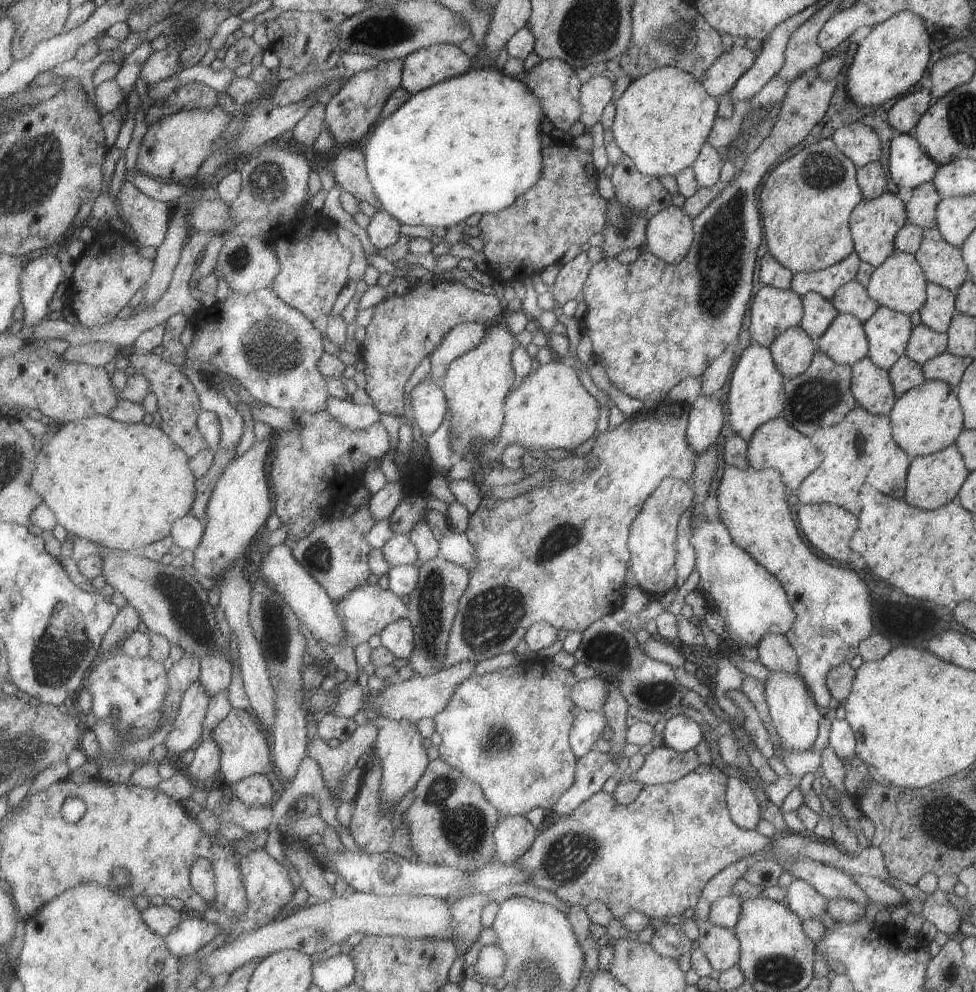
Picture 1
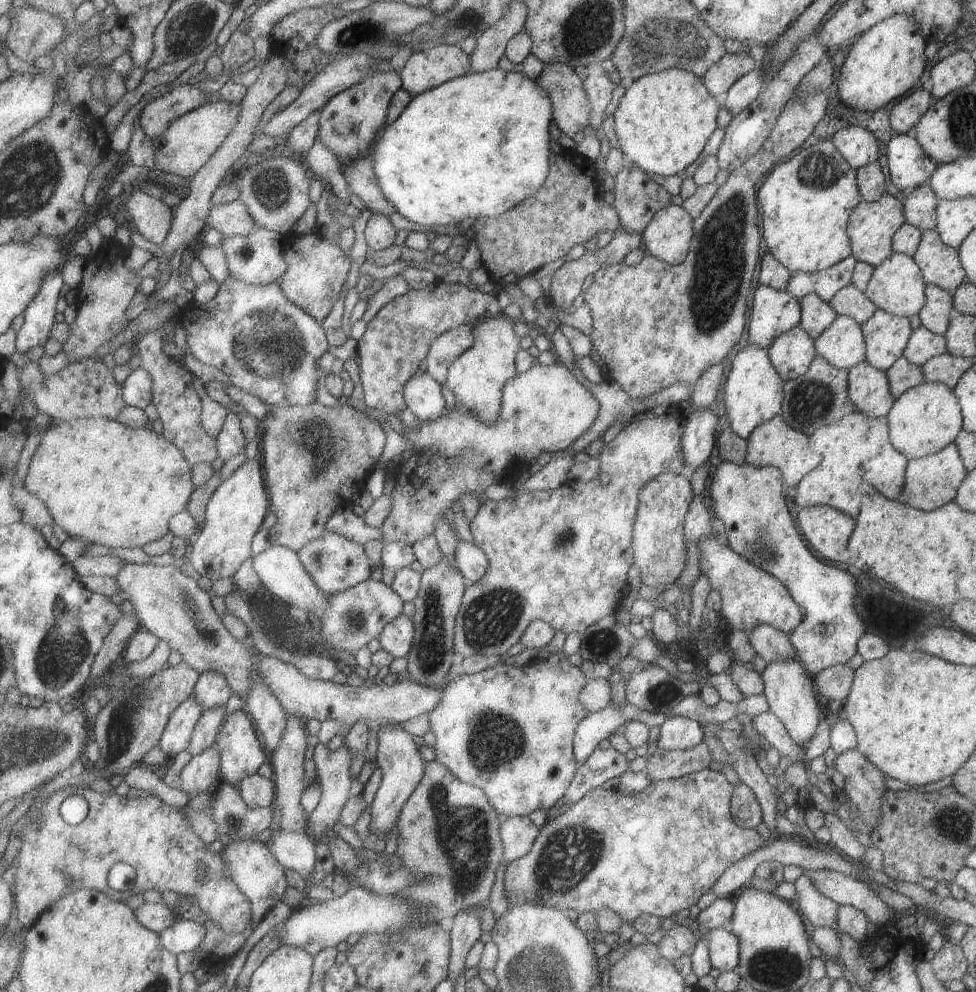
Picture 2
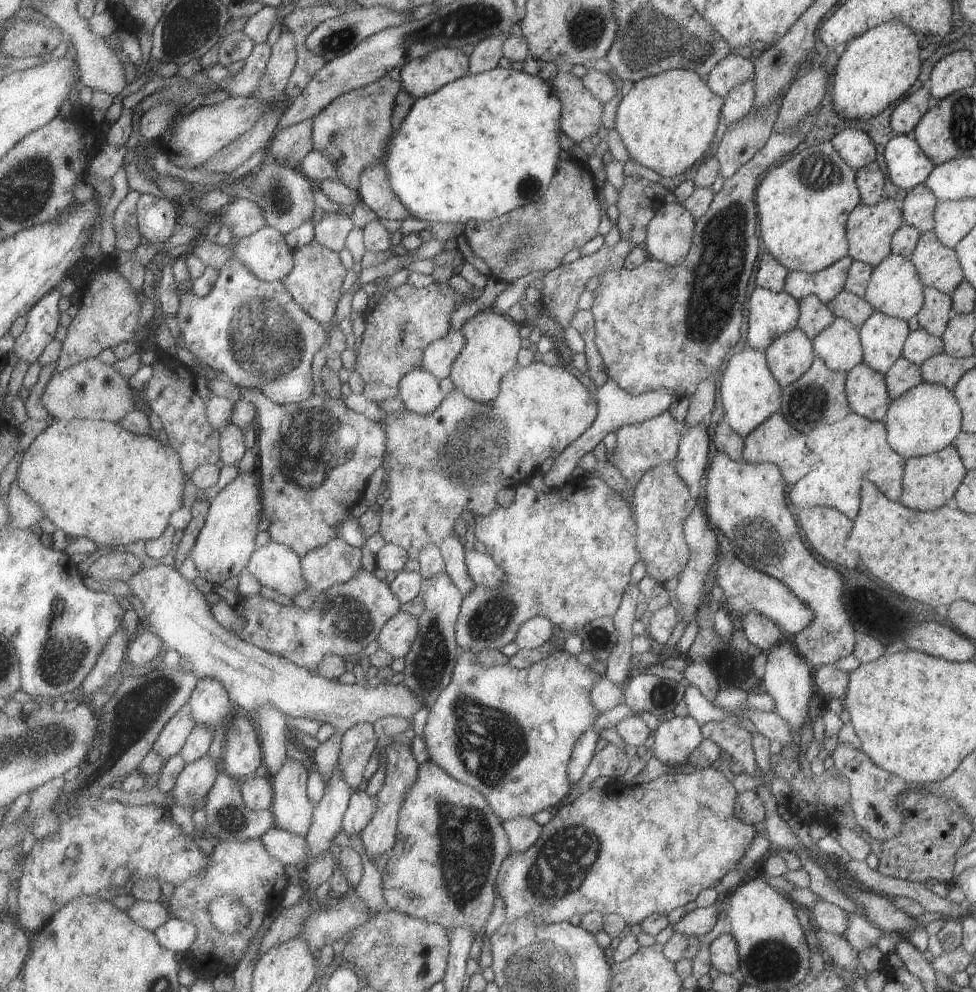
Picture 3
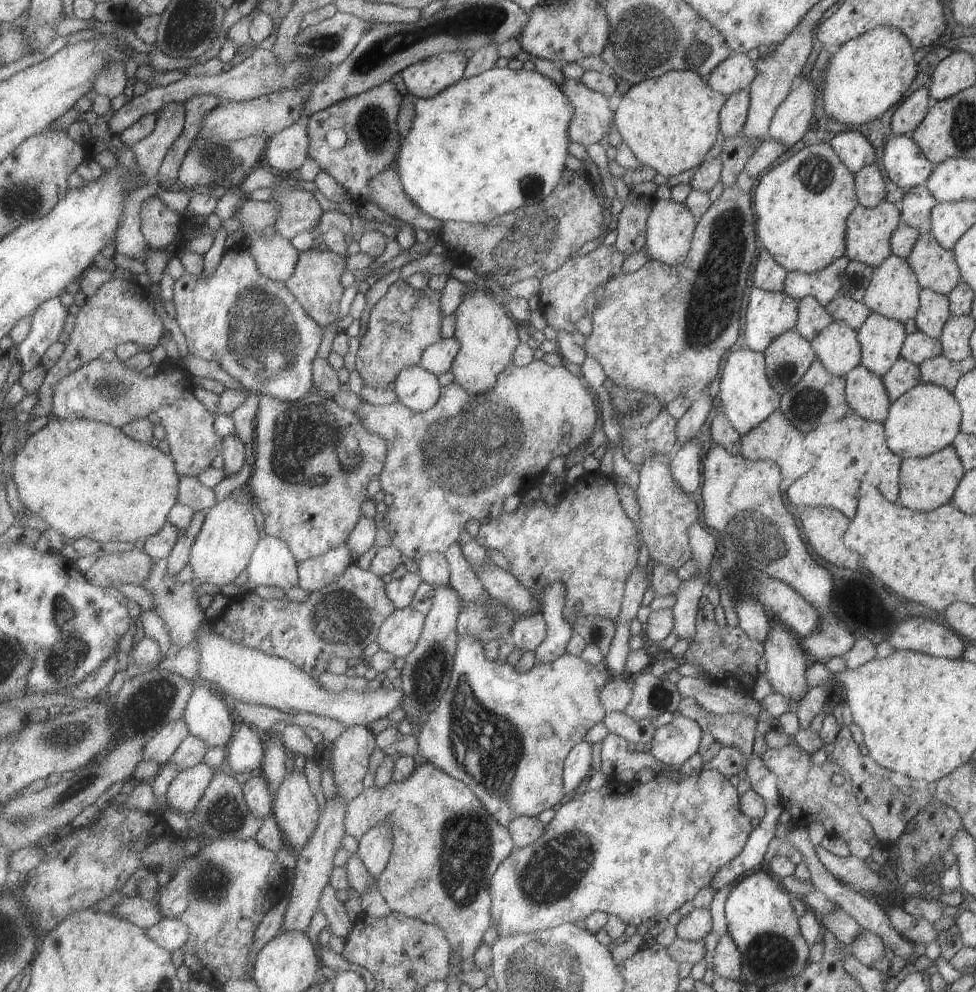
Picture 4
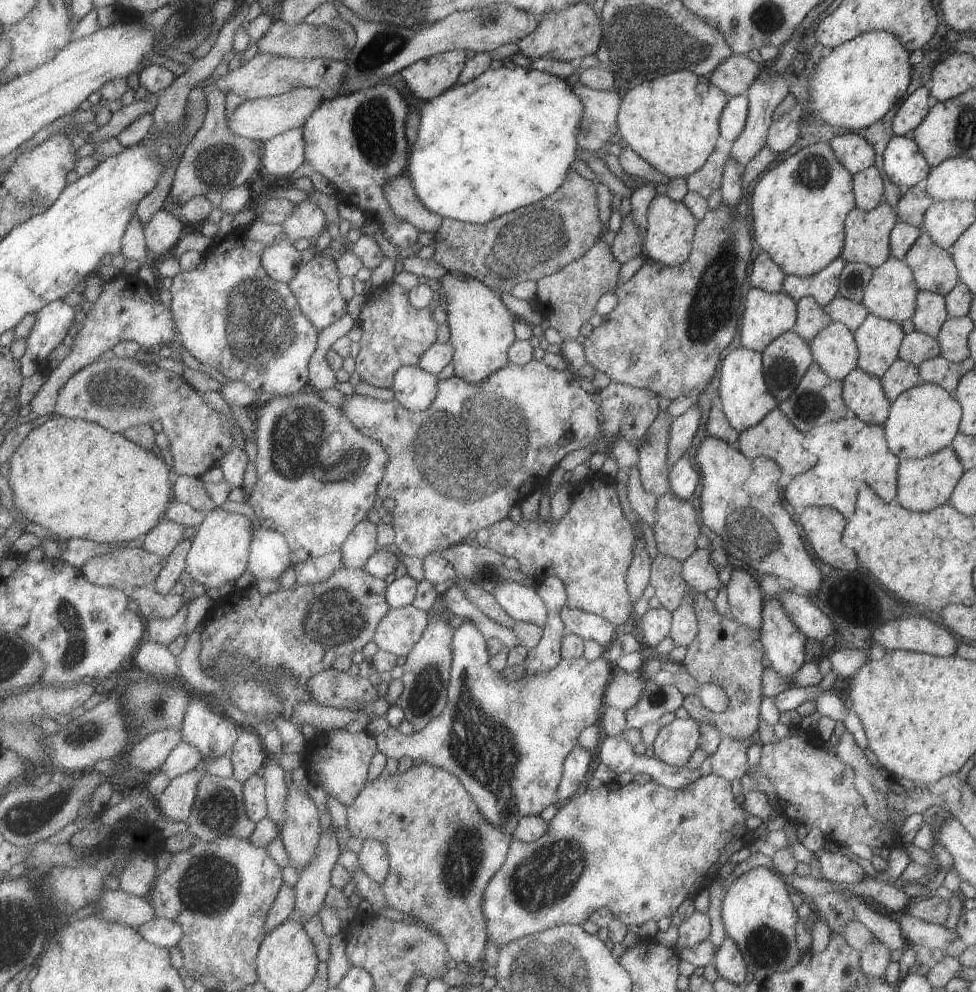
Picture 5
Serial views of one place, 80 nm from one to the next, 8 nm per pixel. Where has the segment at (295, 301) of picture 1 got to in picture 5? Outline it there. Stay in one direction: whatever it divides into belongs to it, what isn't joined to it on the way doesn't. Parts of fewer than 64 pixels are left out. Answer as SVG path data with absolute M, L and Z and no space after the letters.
M335 256L313 257L309 262L299 267L298 275L289 283L291 290L298 296L299 306L307 318L319 329L326 329L341 320L348 312L350 304L341 296L339 288L340 272L338 271Z

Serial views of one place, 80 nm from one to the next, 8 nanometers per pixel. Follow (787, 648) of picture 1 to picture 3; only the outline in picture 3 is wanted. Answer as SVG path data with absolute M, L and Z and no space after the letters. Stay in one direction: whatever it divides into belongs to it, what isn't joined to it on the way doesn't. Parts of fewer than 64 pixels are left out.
M751 610L751 612L743 614L740 621L747 642L753 644L755 648L759 648L759 651L765 655L771 650L771 646L786 641L785 634L759 612Z

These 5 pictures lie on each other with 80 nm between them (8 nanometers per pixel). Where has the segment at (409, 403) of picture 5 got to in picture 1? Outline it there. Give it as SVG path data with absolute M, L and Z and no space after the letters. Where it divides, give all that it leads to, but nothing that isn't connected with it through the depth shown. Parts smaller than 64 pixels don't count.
M432 378L428 381L421 380L412 388L410 395L413 416L424 435L428 437L435 430L439 430L449 412L446 392L442 384Z

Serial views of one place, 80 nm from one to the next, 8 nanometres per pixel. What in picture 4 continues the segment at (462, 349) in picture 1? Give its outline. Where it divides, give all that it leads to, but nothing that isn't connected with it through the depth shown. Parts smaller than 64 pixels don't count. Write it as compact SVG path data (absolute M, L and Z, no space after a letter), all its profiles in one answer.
M454 336L441 339L425 349L420 365L436 375L451 371L460 348L461 343Z

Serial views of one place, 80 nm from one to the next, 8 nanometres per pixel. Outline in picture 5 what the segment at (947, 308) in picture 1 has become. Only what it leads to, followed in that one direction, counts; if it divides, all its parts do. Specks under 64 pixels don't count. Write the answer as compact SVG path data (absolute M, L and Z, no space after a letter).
M918 291L916 307L911 317L915 331L935 339L947 317L944 296L929 291Z

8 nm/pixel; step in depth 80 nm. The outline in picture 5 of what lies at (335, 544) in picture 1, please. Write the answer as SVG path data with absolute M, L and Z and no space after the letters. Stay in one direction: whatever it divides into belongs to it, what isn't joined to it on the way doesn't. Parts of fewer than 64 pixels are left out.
M339 551L297 563L294 566L297 582L302 585L312 585L329 580L331 575L344 566L343 557L343 553Z

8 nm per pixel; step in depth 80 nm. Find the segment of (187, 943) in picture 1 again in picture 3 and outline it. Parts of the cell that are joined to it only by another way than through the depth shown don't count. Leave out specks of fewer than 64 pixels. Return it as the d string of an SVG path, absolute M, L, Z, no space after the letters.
M172 917L161 928L157 928L155 934L164 948L185 955L187 951L190 951L193 942L197 940L199 930L195 924Z

